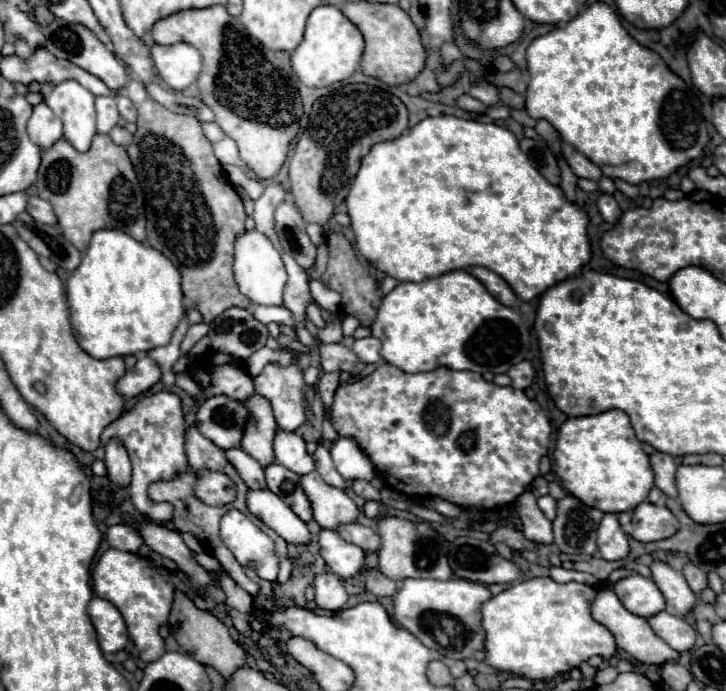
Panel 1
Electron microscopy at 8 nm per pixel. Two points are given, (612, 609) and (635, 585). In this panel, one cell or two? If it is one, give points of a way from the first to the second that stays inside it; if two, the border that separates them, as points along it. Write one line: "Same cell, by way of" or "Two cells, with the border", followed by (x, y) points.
Two cells, with the border (611, 586), (627, 611), (648, 620)

